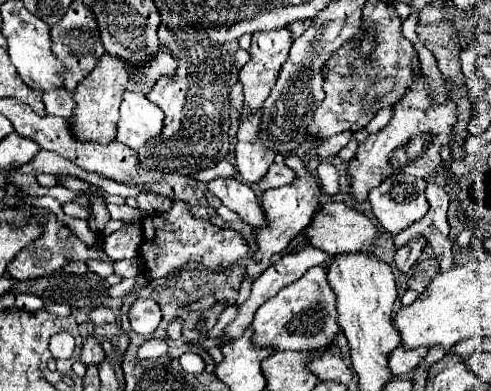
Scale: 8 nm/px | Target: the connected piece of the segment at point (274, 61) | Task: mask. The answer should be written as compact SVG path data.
M279 27L279 29L273 29L273 31L263 31L263 33L253 35L253 43L251 43L251 49L249 49L251 61L247 65L243 65L241 71L239 71L239 81L243 83L243 95L245 95L245 103L243 103L241 113L249 113L249 109L261 107L261 103L267 99L271 87L275 85L275 79L279 75L281 65L287 61L291 45L293 45L293 35L287 27Z

